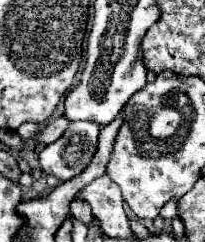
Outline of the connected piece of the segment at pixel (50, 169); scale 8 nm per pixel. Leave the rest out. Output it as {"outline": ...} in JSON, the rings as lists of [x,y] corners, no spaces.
{"outline":[[[73,122],[59,140],[41,150],[39,164],[43,174],[57,176],[63,182],[79,176],[97,150],[99,128],[95,122]]]}

